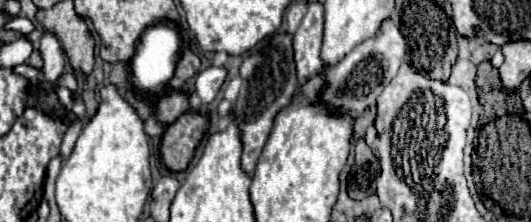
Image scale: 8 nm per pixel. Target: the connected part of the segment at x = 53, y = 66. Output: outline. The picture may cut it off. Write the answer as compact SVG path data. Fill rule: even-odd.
M46 32L40 40L38 50L42 52L42 60L44 60L42 76L50 82L58 80L58 76L64 72L64 66L66 66L64 48L62 48L62 42L58 40L58 36L52 34L52 32Z

